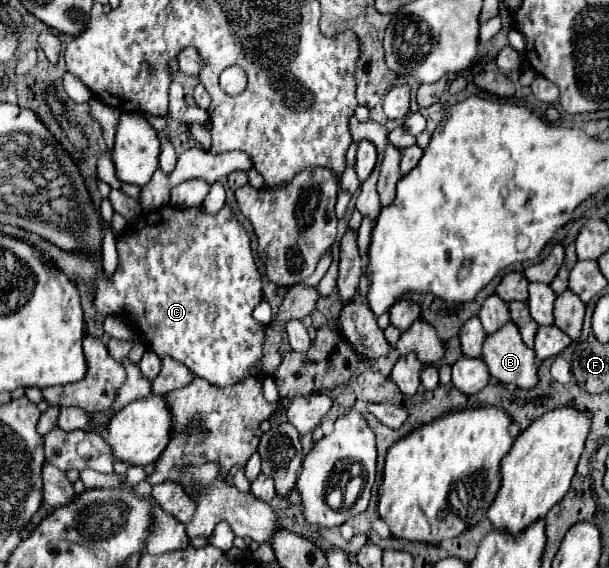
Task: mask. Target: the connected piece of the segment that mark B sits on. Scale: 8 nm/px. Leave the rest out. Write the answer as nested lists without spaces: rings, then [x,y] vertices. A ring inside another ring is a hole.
[[[514,322],[504,324],[486,338],[482,360],[486,360],[490,376],[504,386],[534,388],[538,382],[534,350],[524,346]]]

